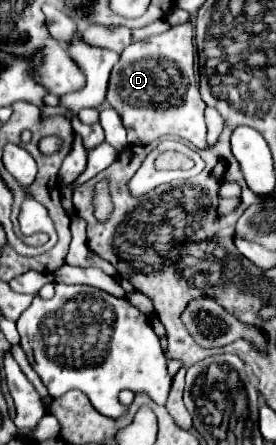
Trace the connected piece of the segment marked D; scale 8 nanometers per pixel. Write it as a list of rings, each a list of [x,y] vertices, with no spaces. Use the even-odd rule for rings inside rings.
[[[179,24],[171,26],[167,32],[153,36],[143,42],[135,42],[121,54],[115,64],[109,80],[107,102],[119,112],[123,118],[123,126],[127,128],[129,144],[149,144],[161,136],[179,136],[189,140],[197,148],[207,148],[207,124],[205,124],[205,102],[199,96],[199,86],[193,74],[195,66],[195,48],[193,48],[193,26]]]

